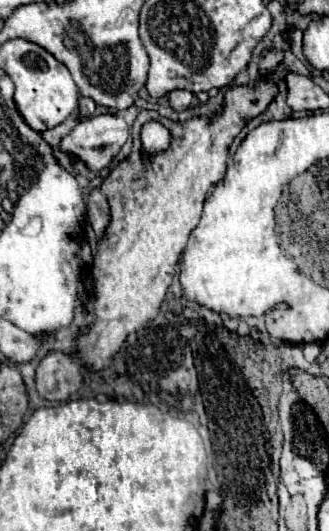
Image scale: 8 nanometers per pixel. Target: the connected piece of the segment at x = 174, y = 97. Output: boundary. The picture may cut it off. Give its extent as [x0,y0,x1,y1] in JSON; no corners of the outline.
[168,90,192,112]

